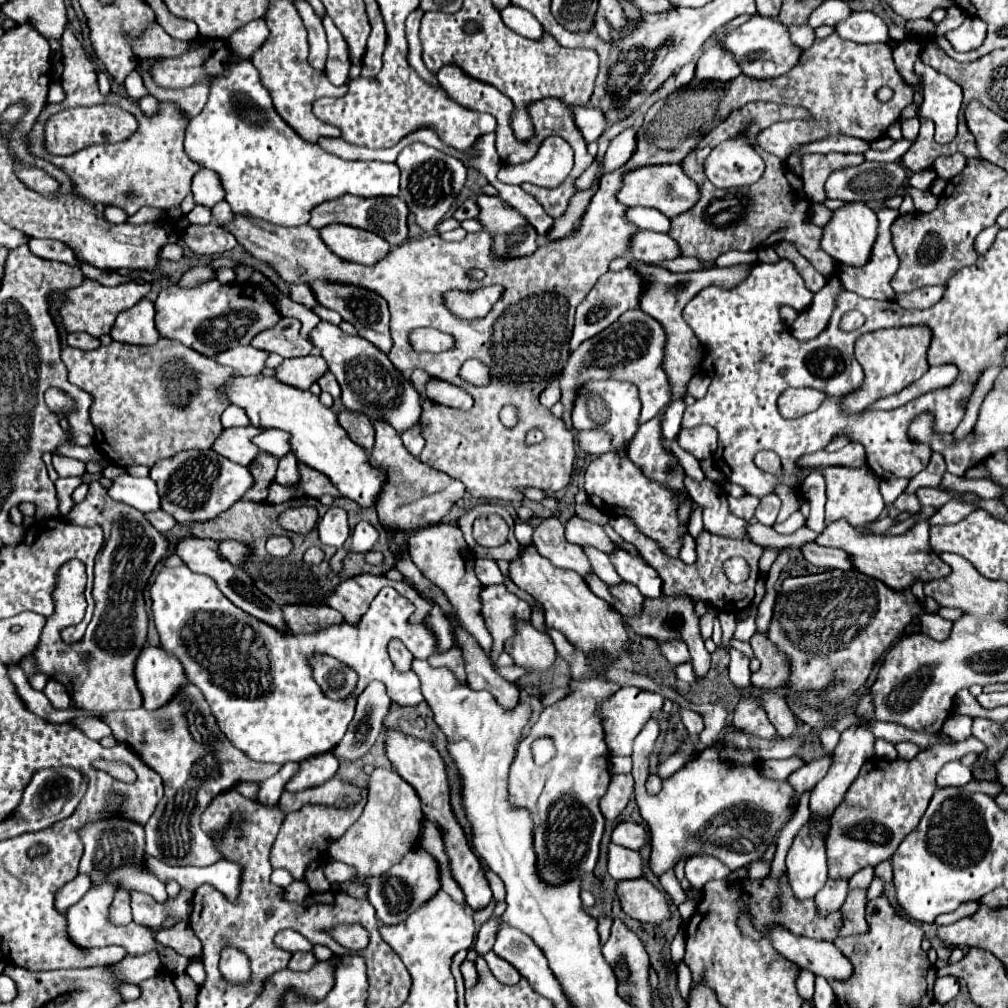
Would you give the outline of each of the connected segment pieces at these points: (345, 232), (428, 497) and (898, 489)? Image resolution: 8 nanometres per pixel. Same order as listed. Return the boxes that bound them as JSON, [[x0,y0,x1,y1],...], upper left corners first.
[[320,225,390,265],[370,421,464,531],[877,479,908,520]]

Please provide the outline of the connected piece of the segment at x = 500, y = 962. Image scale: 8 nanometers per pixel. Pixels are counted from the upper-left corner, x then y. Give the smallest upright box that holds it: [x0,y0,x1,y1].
[484,951,520,985]

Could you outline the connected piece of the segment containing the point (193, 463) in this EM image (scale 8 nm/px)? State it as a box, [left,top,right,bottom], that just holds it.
[150,449,254,523]

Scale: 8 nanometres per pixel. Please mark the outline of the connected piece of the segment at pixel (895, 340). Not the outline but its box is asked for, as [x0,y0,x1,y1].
[844,327,930,413]

